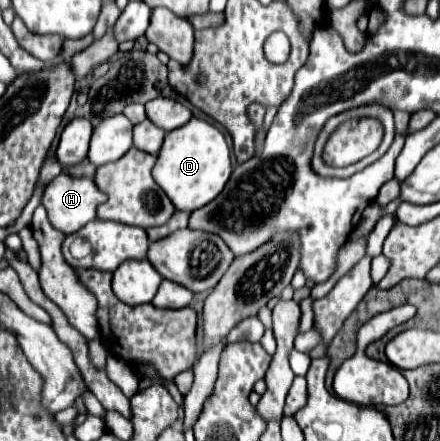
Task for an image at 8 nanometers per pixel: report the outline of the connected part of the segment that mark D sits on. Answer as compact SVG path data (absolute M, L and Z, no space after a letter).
M196 117L166 135L166 141L158 153L158 161L152 169L154 181L164 189L174 207L184 211L194 211L210 203L224 189L230 173L232 161L226 137L218 127Z

